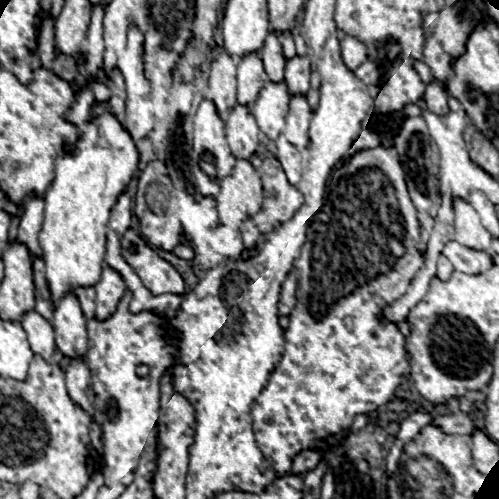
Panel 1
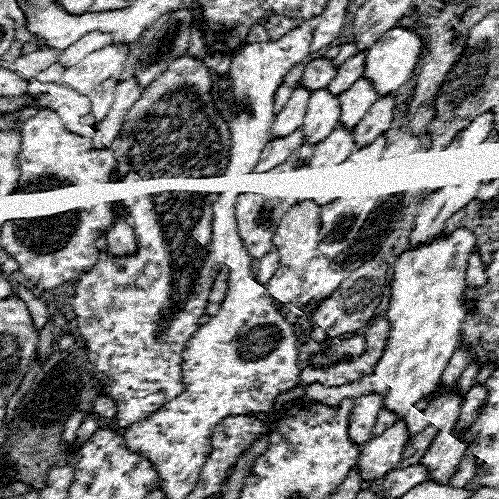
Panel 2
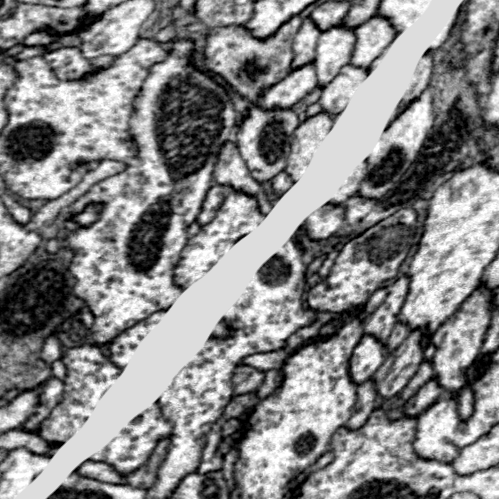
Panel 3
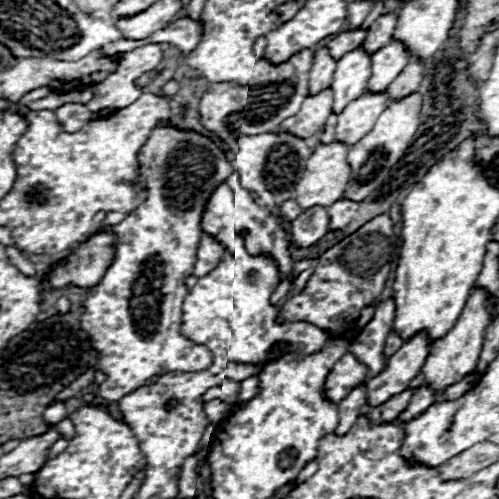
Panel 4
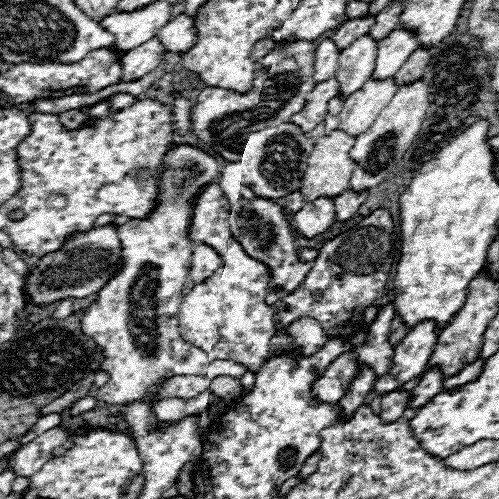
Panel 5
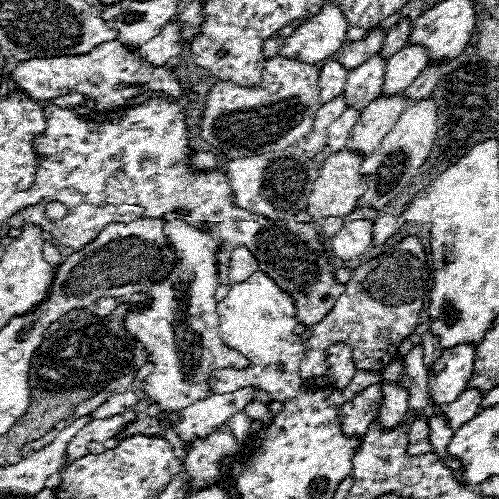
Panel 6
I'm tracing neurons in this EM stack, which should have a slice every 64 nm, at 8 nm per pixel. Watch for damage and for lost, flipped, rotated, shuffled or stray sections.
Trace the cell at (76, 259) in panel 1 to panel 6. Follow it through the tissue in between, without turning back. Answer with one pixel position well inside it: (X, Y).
(483, 238)

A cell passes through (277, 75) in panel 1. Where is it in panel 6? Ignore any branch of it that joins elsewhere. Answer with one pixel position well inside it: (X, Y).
(399, 36)

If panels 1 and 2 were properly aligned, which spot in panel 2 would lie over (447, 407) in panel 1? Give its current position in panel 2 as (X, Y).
(21, 280)

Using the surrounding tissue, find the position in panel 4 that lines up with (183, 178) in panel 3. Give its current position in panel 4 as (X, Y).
(178, 225)

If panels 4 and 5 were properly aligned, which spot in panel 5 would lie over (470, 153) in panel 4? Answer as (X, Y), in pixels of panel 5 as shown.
(472, 149)

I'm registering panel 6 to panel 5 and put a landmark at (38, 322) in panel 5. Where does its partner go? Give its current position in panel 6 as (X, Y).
(79, 318)

